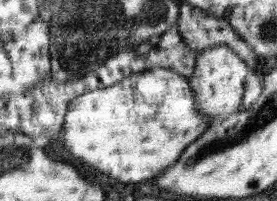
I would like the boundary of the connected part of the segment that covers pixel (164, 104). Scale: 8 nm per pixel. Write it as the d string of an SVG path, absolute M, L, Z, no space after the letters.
M153 66L144 72L132 73L112 86L91 90L71 99L61 135L63 145L77 159L85 159L87 165L123 183L137 183L163 175L168 168L177 164L189 143L204 135L212 123L199 112L189 77L173 68Z

